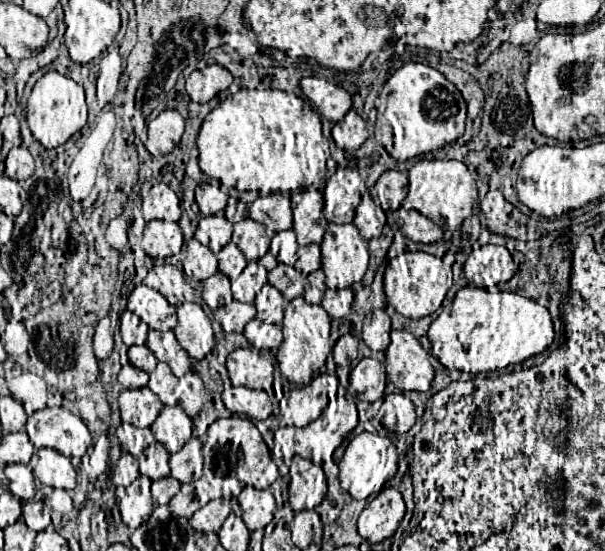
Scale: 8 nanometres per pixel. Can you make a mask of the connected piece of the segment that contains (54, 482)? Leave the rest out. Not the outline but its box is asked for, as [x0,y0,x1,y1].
[29,448,77,490]

